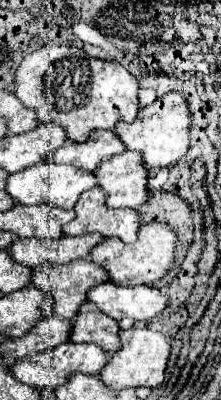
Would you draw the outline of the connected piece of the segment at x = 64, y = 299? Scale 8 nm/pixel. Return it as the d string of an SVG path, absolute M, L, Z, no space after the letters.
M78 259L70 261L64 265L42 265L34 269L34 285L54 297L52 305L48 305L48 315L56 315L58 319L74 319L78 315L78 307L86 301L86 293L90 287L96 287L100 283L106 283L108 271L88 259Z

